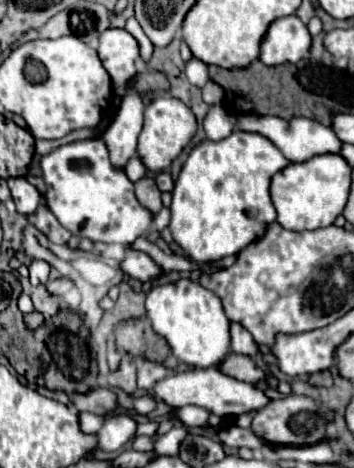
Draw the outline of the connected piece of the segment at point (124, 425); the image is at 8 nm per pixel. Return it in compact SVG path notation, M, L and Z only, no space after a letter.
M126 414L108 416L102 428L96 432L98 444L96 450L102 452L118 452L122 450L136 434L136 422Z

